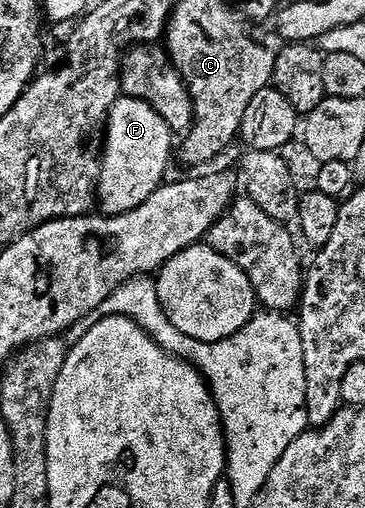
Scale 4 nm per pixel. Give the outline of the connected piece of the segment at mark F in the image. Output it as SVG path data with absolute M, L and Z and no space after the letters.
M122 97L108 112L105 133L106 152L100 155L102 172L96 175L96 199L107 216L123 215L139 207L157 187L163 186L172 132L150 103Z

